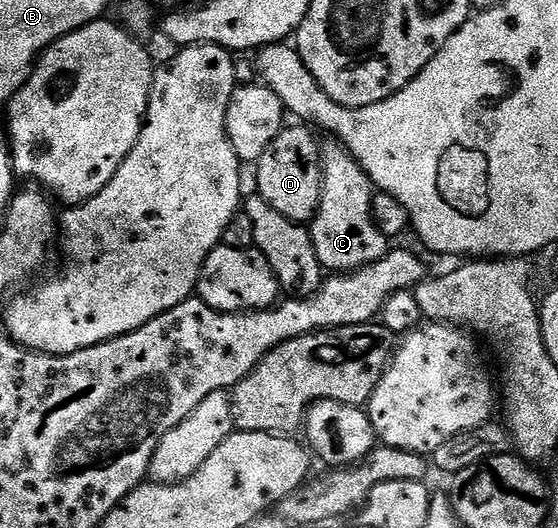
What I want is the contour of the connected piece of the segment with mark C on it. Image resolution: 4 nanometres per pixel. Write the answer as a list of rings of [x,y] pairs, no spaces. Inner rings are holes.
[[[336,141],[328,142],[322,142],[319,147],[321,152],[321,200],[317,206],[317,214],[311,220],[311,234],[315,253],[319,257],[322,268],[329,273],[348,273],[379,261],[391,250],[391,239],[377,228],[374,215],[375,188],[367,177],[367,173],[354,161],[348,149]]]

